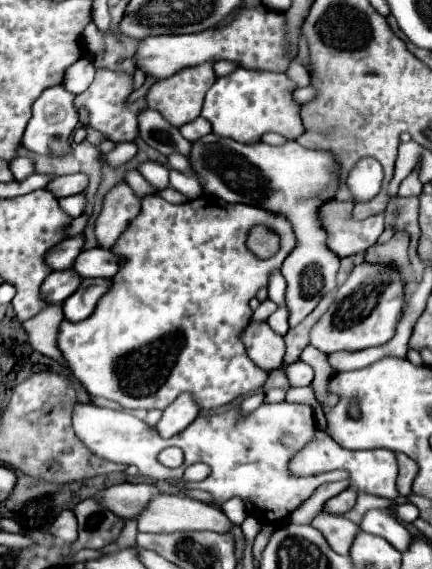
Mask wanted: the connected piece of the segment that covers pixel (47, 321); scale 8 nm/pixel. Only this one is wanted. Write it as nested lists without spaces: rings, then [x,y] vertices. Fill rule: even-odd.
[[[48,305],[42,313],[28,319],[26,323],[22,323],[24,331],[28,333],[28,343],[42,355],[48,355],[60,363],[64,363],[64,361],[62,361],[62,355],[58,353],[58,345],[54,339],[56,339],[58,325],[62,319],[64,319],[62,309],[56,305]]]

